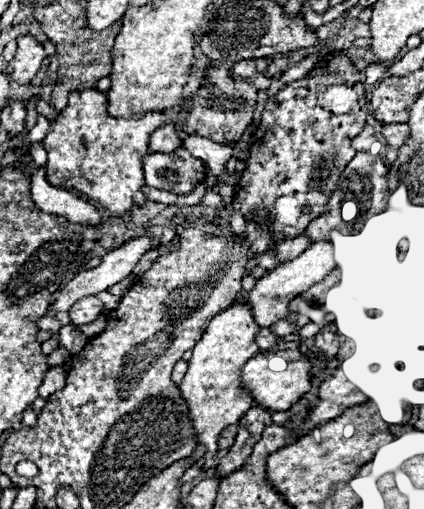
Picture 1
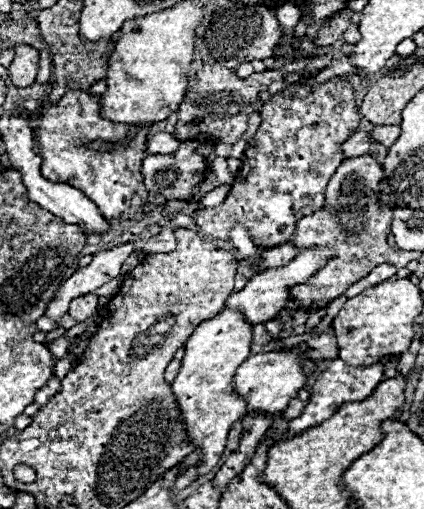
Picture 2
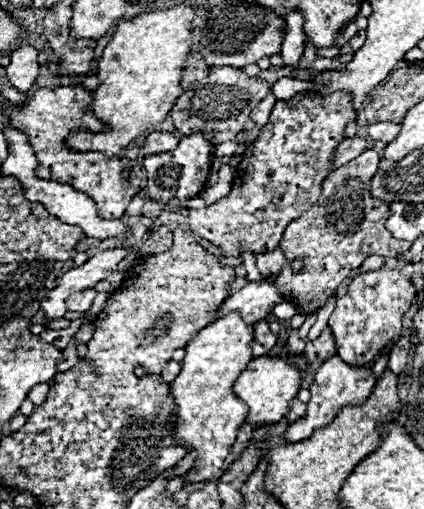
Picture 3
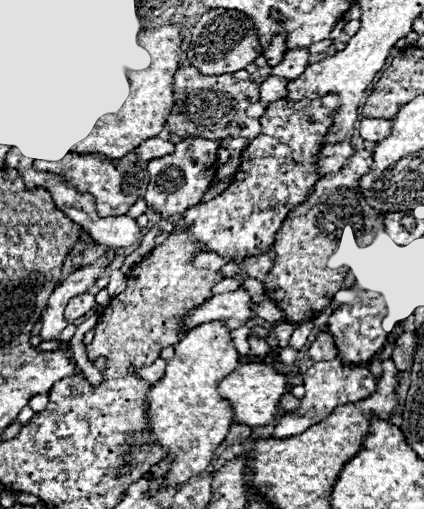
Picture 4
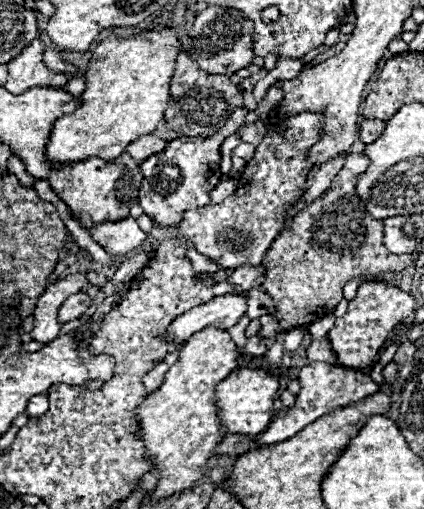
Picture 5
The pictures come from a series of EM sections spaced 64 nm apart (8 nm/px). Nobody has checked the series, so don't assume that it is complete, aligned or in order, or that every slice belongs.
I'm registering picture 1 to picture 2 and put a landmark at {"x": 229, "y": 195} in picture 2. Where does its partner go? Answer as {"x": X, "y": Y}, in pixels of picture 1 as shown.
{"x": 232, "y": 196}

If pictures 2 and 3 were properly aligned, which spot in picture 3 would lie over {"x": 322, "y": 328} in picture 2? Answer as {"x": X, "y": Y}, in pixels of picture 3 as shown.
{"x": 321, "y": 325}

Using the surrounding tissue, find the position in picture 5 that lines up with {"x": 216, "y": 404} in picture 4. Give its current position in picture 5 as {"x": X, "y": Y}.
{"x": 217, "y": 408}

